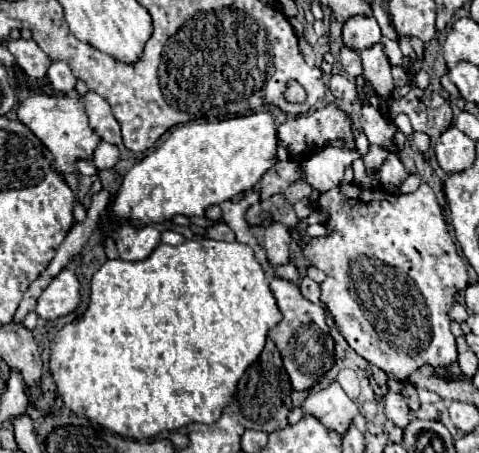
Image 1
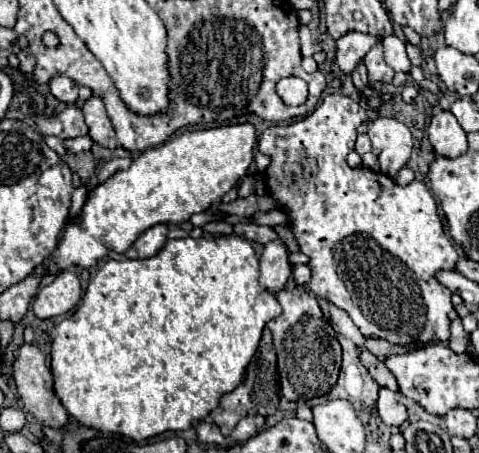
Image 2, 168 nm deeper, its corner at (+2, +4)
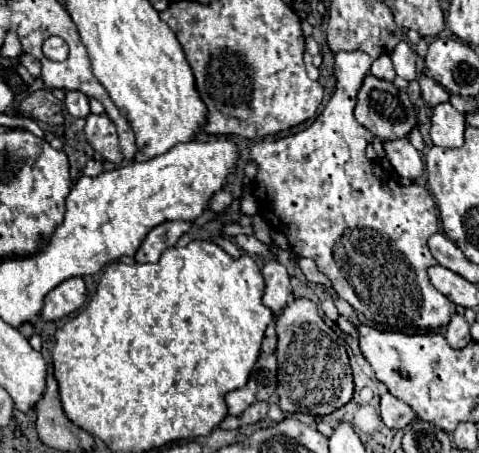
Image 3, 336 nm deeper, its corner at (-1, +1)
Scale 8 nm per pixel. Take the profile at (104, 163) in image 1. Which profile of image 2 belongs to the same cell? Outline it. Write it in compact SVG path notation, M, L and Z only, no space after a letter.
M78 136L78 138L64 140L64 148L68 152L74 152L74 154L84 152L84 150L90 150L90 146L92 146L92 138L90 136Z

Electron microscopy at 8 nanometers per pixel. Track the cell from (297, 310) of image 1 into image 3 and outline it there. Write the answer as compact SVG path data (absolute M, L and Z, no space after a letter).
M293 299L275 315L277 327L277 359L279 359L279 377L277 377L277 395L279 407L283 411L327 415L343 407L353 397L353 377L343 347L341 337L325 325L317 313L317 305L309 299Z

